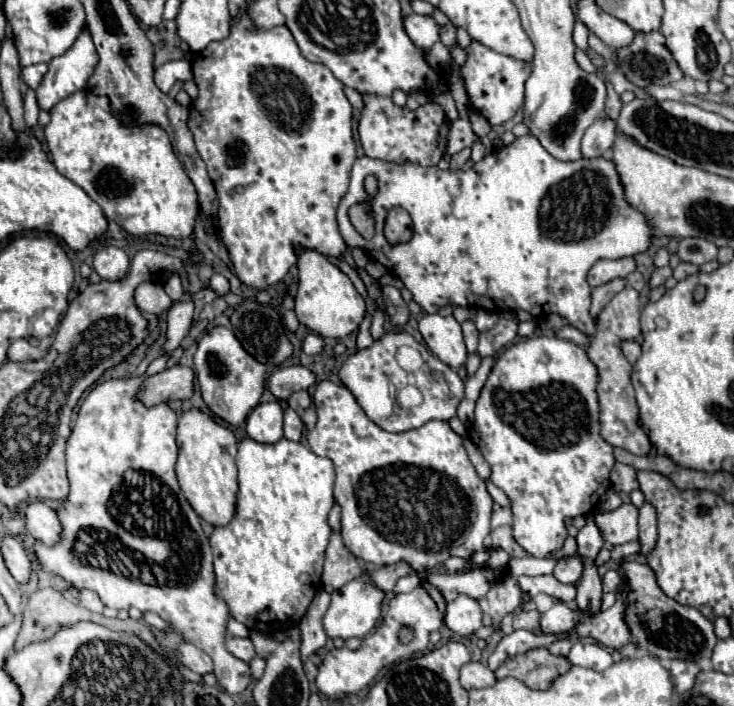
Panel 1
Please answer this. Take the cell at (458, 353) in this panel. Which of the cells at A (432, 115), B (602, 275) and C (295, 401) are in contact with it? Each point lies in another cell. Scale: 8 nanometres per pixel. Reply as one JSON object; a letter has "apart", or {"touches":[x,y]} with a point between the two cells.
{"A":"apart","B":"apart","C":"apart"}

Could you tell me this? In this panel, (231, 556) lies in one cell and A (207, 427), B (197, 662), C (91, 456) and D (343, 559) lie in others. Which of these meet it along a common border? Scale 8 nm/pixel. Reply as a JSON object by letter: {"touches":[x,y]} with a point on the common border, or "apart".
{"A":{"touches":[237,488]},"B":"apart","C":{"touches":[214,579]},"D":{"touches":[323,560]}}

